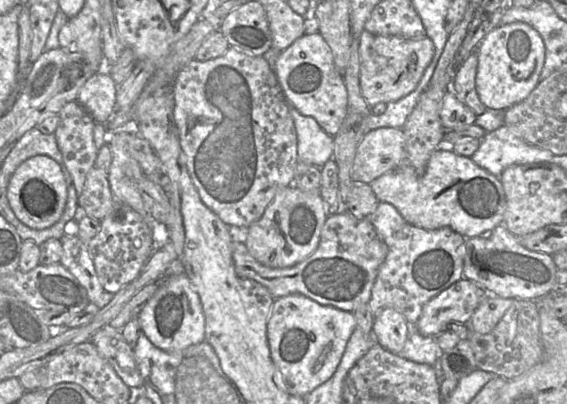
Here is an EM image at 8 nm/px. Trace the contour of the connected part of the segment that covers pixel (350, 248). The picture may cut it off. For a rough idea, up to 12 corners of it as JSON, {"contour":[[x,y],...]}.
{"contour":[[330,214],[316,251],[262,265],[233,243],[237,275],[275,299],[348,312],[368,304],[387,245],[369,219]]}

